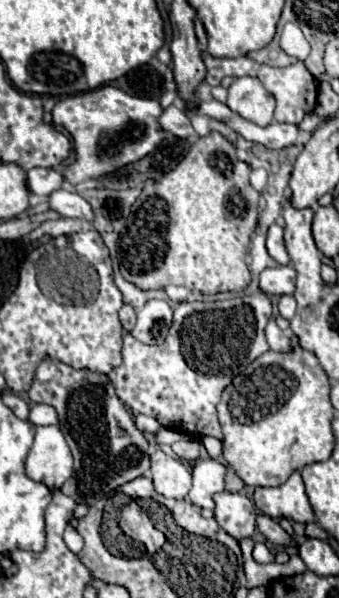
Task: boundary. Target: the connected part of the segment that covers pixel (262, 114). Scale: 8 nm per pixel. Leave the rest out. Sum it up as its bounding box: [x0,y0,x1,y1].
[228,78,274,126]

